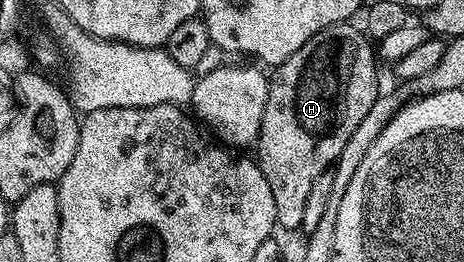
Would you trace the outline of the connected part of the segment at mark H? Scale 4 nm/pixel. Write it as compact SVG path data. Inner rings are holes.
M352 24L326 28L302 44L302 48L287 58L283 66L271 71L266 112L262 112L262 128L255 147L255 157L261 172L266 176L266 184L270 184L270 192L274 192L276 225L281 231L301 229L306 200L314 184L338 162L346 142L381 93L382 88L376 83L377 51L361 31L360 34Z

